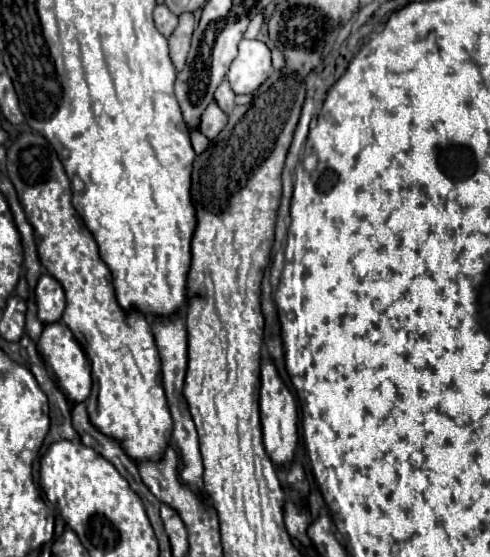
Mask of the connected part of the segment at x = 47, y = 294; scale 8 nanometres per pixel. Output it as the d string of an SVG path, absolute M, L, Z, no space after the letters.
M40 274L36 286L34 286L34 298L36 298L36 306L38 306L38 320L42 324L50 324L50 322L58 322L64 314L66 308L66 300L64 300L64 290L58 284L58 280L54 280L50 274Z

